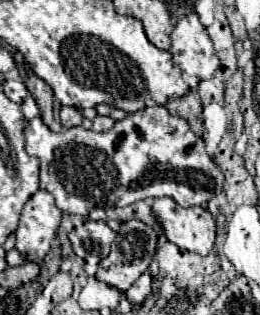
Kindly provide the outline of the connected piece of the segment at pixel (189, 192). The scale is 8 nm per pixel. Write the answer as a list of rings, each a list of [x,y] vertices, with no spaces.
[[[164,106],[142,108],[130,112],[124,120],[118,120],[108,132],[84,130],[82,126],[52,132],[42,118],[26,120],[24,124],[26,152],[40,160],[40,188],[50,192],[56,206],[68,214],[86,216],[92,208],[116,208],[128,206],[138,200],[150,198],[172,198],[178,206],[206,206],[224,186],[224,174],[214,158],[208,156],[204,140],[196,136],[188,122],[176,114],[170,114]]]

